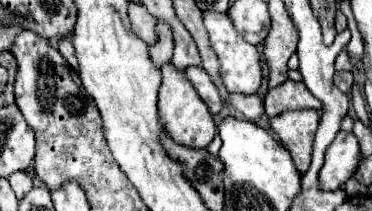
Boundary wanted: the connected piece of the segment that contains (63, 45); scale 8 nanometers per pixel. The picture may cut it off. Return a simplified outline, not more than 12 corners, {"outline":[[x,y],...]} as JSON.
{"outline":[[69,38],[57,42],[57,50],[77,72],[77,56]]}

